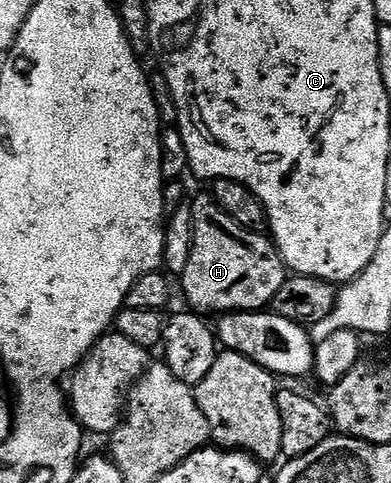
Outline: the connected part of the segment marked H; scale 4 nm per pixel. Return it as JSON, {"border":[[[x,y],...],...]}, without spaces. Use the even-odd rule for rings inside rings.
{"border":[[[205,192],[199,195],[197,199],[192,199],[191,205],[193,208],[191,260],[187,260],[187,268],[179,276],[181,290],[185,293],[186,300],[190,302],[189,306],[205,316],[233,314],[236,310],[264,311],[272,303],[275,292],[283,288],[287,277],[287,267],[281,259],[281,253],[273,245],[272,237],[268,233],[248,230],[235,224],[235,220],[231,220],[231,216],[227,216],[227,212],[219,208],[212,193]]]}

